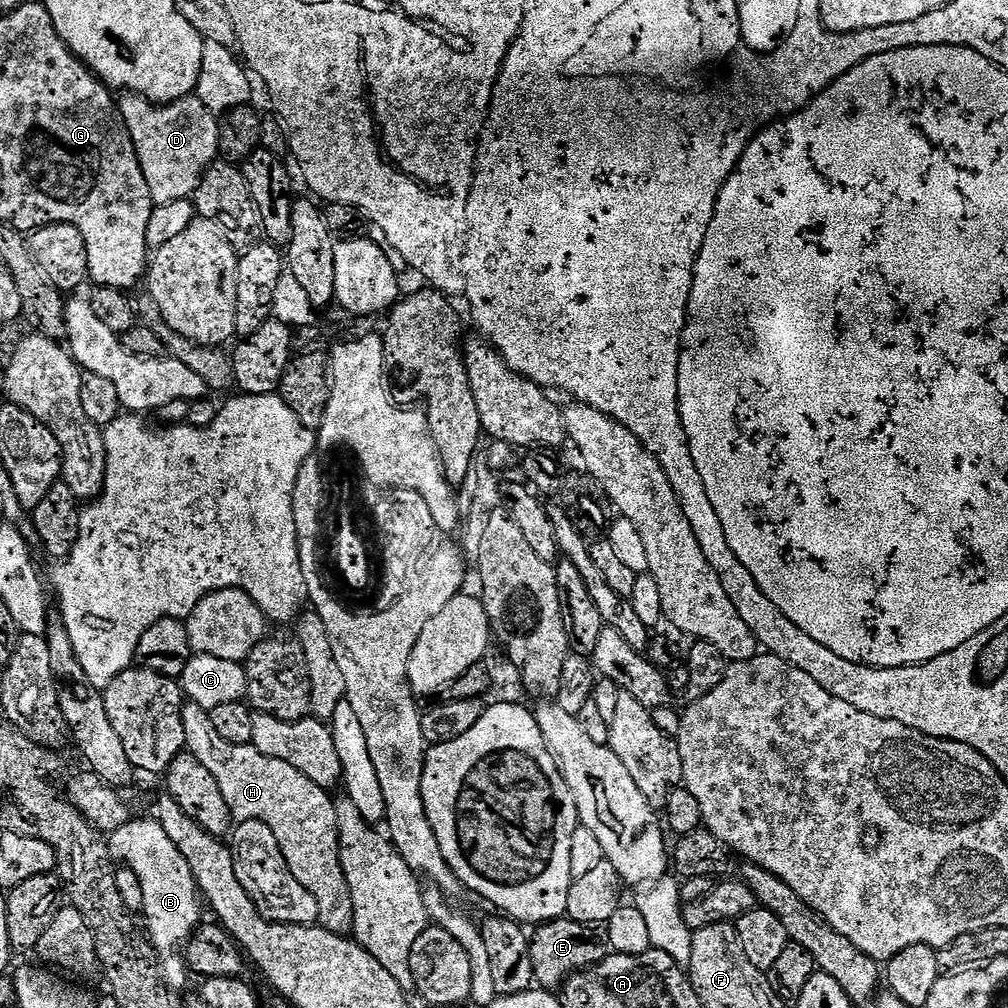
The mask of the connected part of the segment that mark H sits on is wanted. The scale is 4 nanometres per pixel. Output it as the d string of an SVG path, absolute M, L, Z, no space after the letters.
M191 702L185 703L183 708L183 730L184 730L184 744L185 749L191 753L192 756L198 758L198 762L205 766L206 770L210 771L210 774L214 775L214 778L218 781L218 786L221 787L222 796L226 800L227 806L231 810L233 821L240 823L242 821L264 821L270 830L274 833L274 838L278 841L279 849L284 852L284 857L288 863L288 869L290 874L294 874L294 878L298 878L298 882L302 882L302 886L306 886L306 890L310 890L310 894L314 894L314 898L318 902L320 907L319 923L331 932L339 932L341 934L351 933L352 923L354 922L354 898L350 898L350 886L346 882L346 874L342 870L342 862L340 861L340 831L338 830L338 814L336 813L336 806L333 797L322 787L321 784L315 784L311 782L310 778L302 774L286 762L284 759L274 759L269 756L260 754L259 751L252 745L240 745L236 743L227 742L226 738L222 738L218 730L215 729L211 713L198 704Z

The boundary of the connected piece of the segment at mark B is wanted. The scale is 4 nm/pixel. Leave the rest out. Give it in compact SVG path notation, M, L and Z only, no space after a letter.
M155 818L129 820L126 826L111 833L110 847L113 857L123 862L130 870L134 870L134 874L138 874L138 882L142 882L144 899L142 916L143 919L148 919L147 935L152 938L168 936L168 948L172 952L166 950L160 952L160 968L164 971L164 983L172 990L186 987L190 969L188 961L180 951L182 945L192 937L193 932L202 923L200 917L202 897L200 889L196 887L196 879L190 866L186 866L186 858L182 858L178 846L170 842L170 834L162 830L159 820Z

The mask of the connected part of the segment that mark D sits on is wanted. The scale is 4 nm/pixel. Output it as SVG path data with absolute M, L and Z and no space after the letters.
M124 94L118 103L132 135L142 174L146 174L153 205L189 199L220 151L217 113L211 112L195 95L175 100L173 104L154 104L144 96Z

